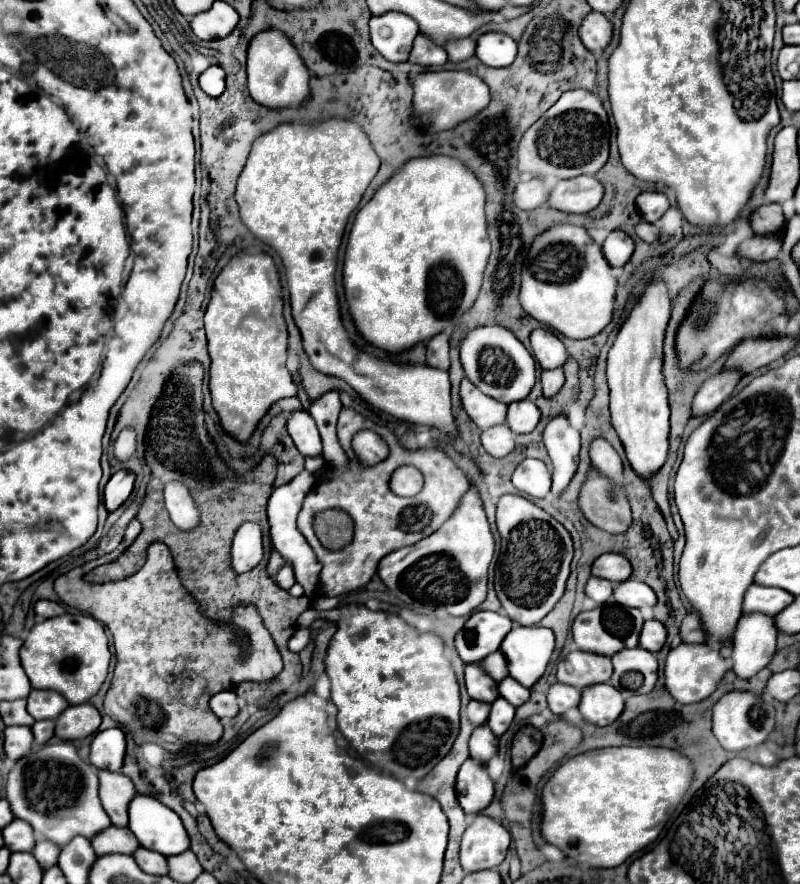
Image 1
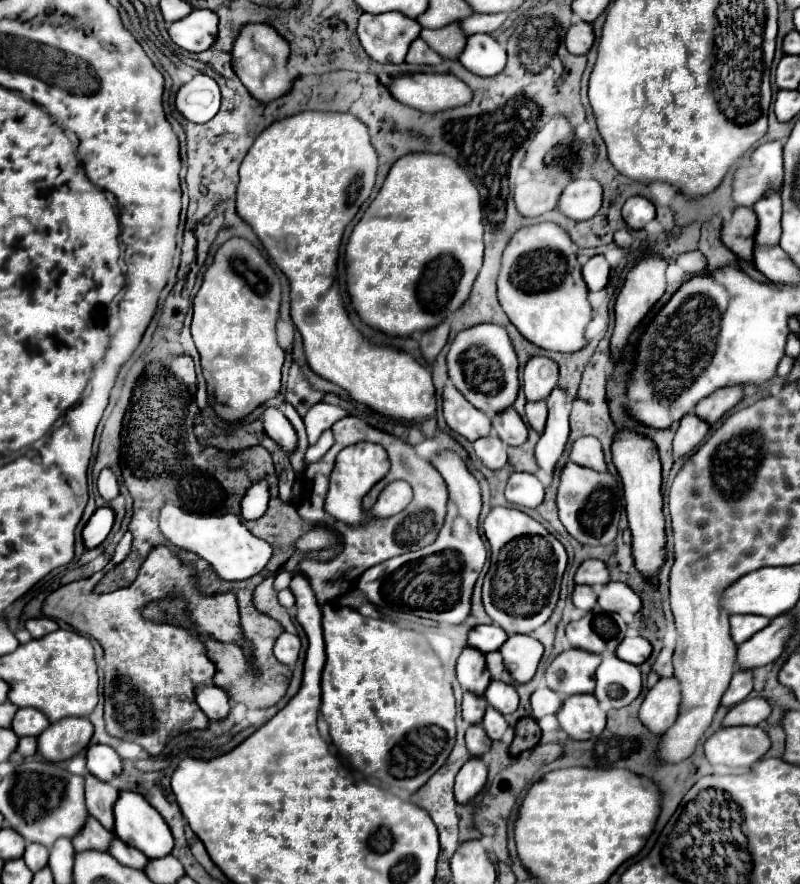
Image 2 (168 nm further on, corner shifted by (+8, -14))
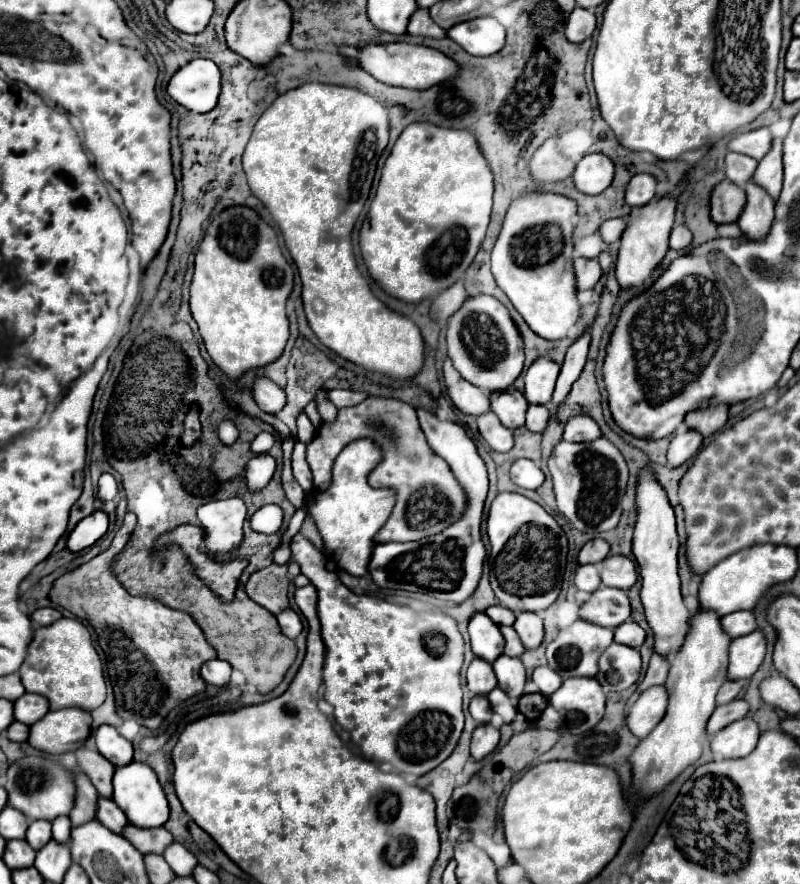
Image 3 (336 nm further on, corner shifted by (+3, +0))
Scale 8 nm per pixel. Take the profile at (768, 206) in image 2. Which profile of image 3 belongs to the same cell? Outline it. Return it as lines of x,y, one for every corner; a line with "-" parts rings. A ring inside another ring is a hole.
781,138
773,140
773,148
769,154
759,162
753,182
761,186
773,200
779,198
783,188
783,152
781,152

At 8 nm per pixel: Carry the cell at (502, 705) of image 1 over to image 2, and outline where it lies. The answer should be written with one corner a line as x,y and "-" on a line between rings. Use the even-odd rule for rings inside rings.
488,706
488,710
486,710
484,720
482,720
482,726
484,726
486,734
490,736
490,740
500,740
502,734
506,732
506,728
508,728
504,716
502,716
498,710
494,710
492,706
-
488,730
490,730
490,732
488,732

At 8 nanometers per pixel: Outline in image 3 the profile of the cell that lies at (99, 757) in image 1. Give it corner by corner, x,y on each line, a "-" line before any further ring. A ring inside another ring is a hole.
107,724
99,726
99,730
95,732
95,740
97,740
97,750
111,764
125,766
133,760
131,742
127,742
123,736
119,736
119,732
113,726
107,726

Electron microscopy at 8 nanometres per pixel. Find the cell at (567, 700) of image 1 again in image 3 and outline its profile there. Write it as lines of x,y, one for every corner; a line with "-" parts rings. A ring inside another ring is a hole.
541,666
533,672
531,679
526,683
525,693
541,693
543,696
551,696
553,692
557,692
557,688
561,688
563,680
561,676
557,676
557,672
553,672
547,666

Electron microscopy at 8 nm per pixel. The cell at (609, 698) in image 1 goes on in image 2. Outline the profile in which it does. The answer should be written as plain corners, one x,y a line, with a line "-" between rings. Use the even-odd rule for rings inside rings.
574,694
562,702
556,718
560,728
572,740
588,740
600,736
606,726
606,712
600,710
594,694

